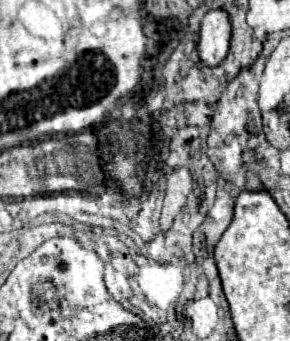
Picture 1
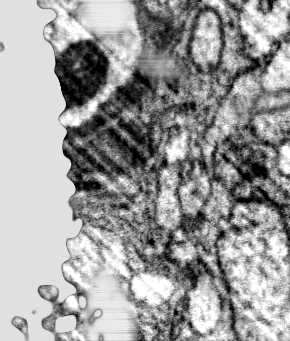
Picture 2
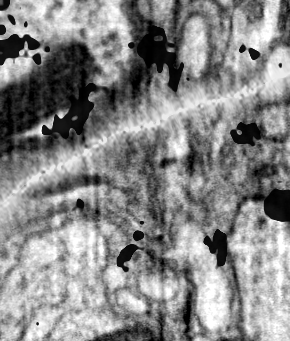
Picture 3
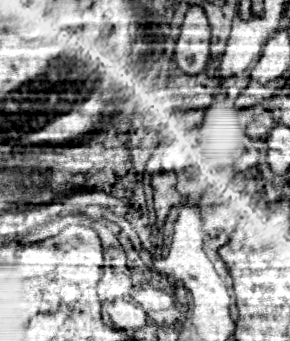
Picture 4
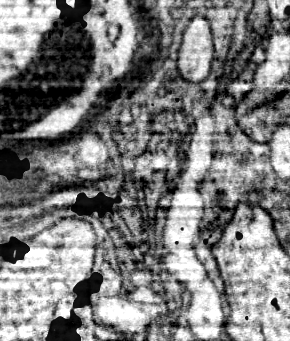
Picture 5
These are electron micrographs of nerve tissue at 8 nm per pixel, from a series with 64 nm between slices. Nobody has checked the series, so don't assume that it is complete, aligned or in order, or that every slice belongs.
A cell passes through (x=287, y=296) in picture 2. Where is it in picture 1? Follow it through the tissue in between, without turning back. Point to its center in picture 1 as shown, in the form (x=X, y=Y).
(x=257, y=258)

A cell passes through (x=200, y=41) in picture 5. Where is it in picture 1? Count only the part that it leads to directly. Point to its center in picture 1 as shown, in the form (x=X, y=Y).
(x=215, y=31)

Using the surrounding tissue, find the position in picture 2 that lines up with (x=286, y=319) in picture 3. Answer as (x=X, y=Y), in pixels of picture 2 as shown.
(x=278, y=323)

